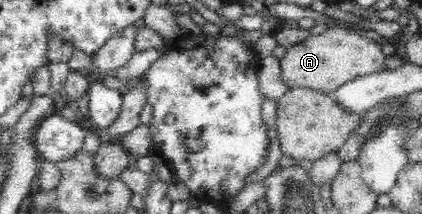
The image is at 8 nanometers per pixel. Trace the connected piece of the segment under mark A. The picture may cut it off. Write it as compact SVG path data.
M339 26L327 28L319 35L311 34L287 48L280 63L281 78L287 86L313 88L325 94L330 94L352 79L386 70L386 56L379 42Z

